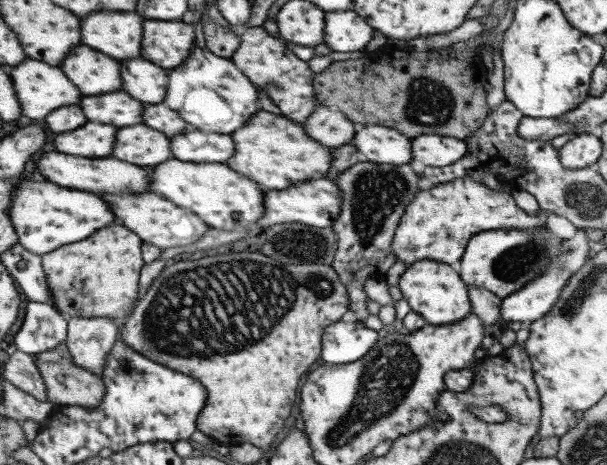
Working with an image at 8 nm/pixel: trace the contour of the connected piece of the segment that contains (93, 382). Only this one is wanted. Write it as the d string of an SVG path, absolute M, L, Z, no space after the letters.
M67 341L55 349L35 355L35 361L41 372L42 379L48 389L48 398L57 405L70 405L93 409L99 407L107 395L103 377L95 372L81 367L74 362Z

